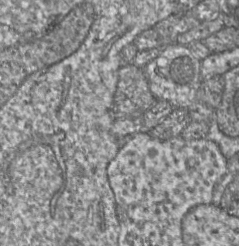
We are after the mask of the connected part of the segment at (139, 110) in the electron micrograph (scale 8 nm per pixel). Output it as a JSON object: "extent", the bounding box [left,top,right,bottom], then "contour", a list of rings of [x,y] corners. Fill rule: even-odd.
{"extent":[113,63,157,118],"contour":[[[133,63],[120,67],[117,89],[113,99],[113,116],[141,118],[157,99],[151,93],[144,69]]]}

